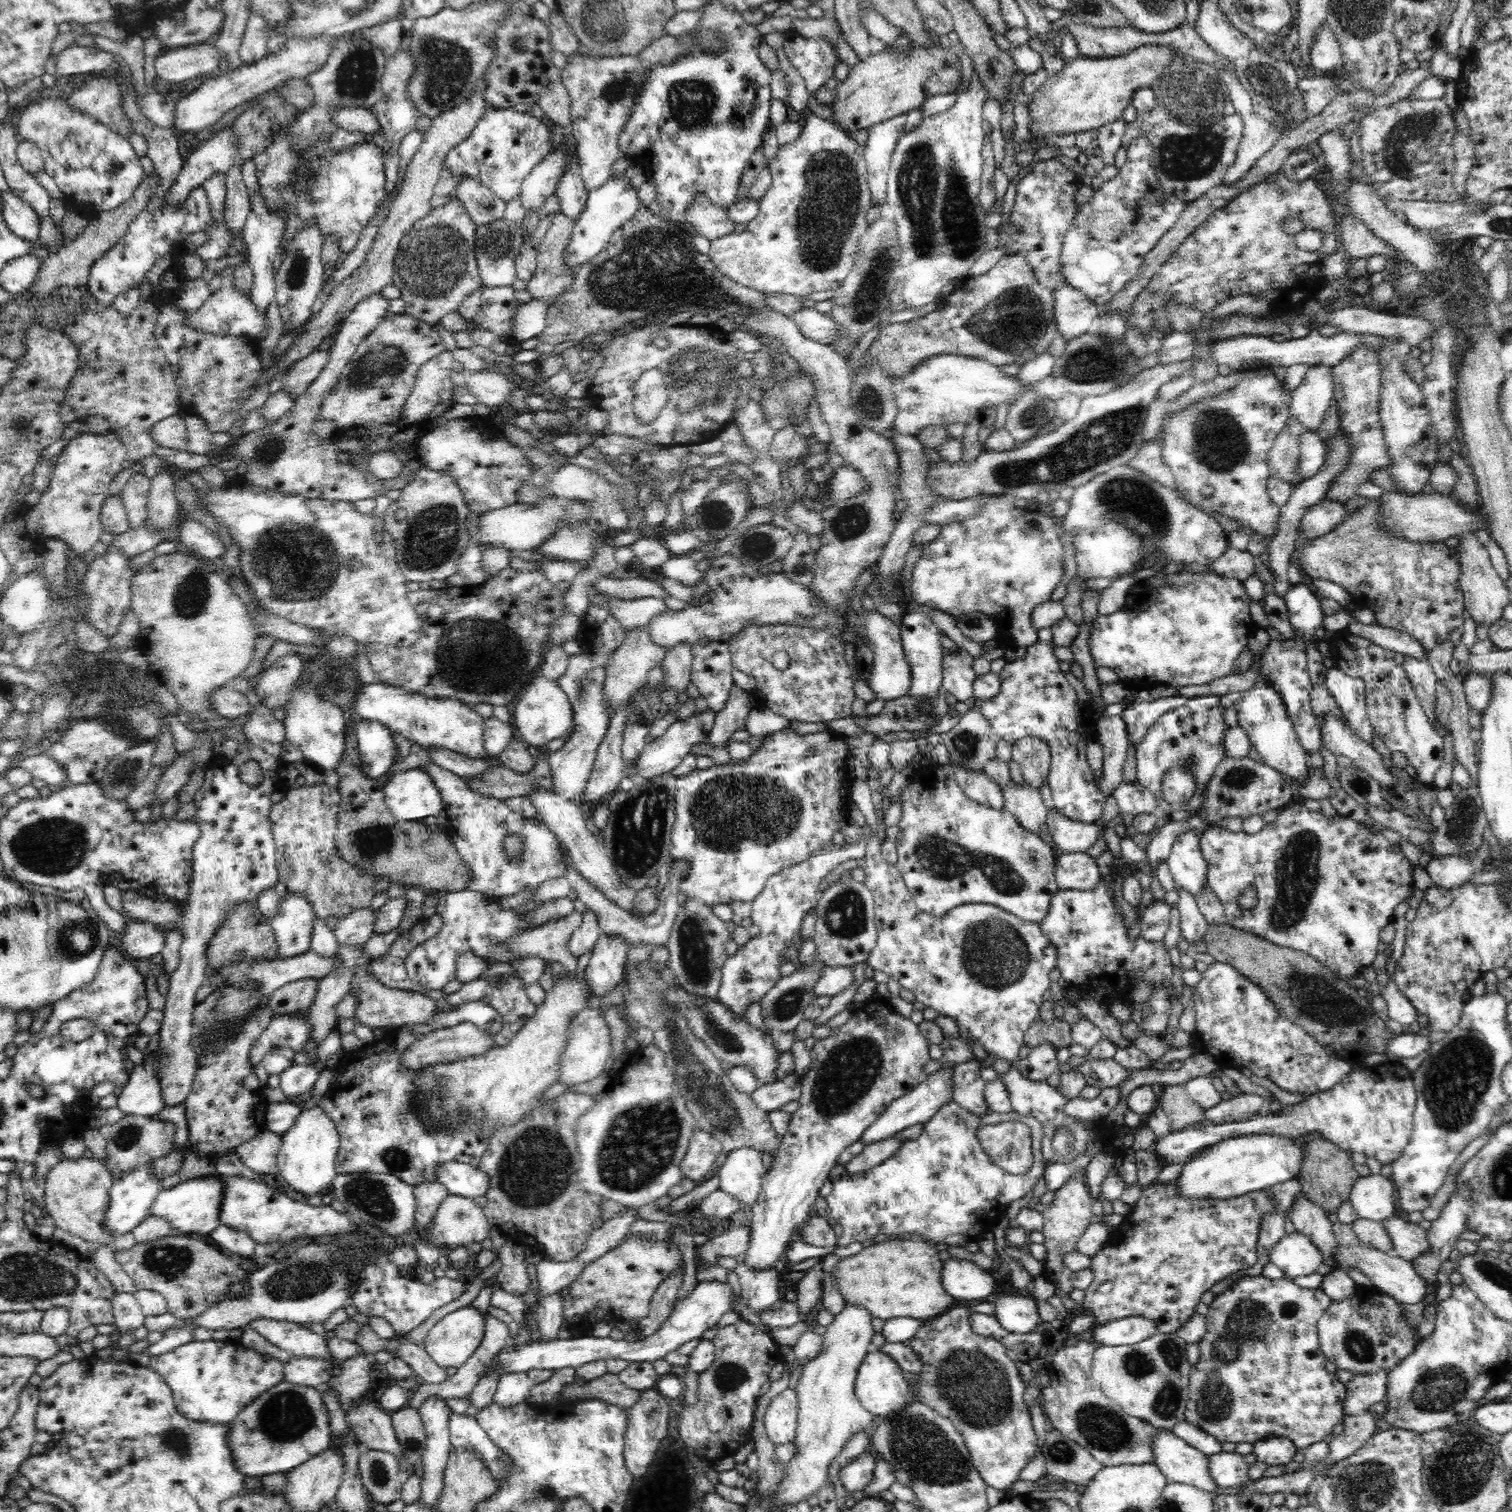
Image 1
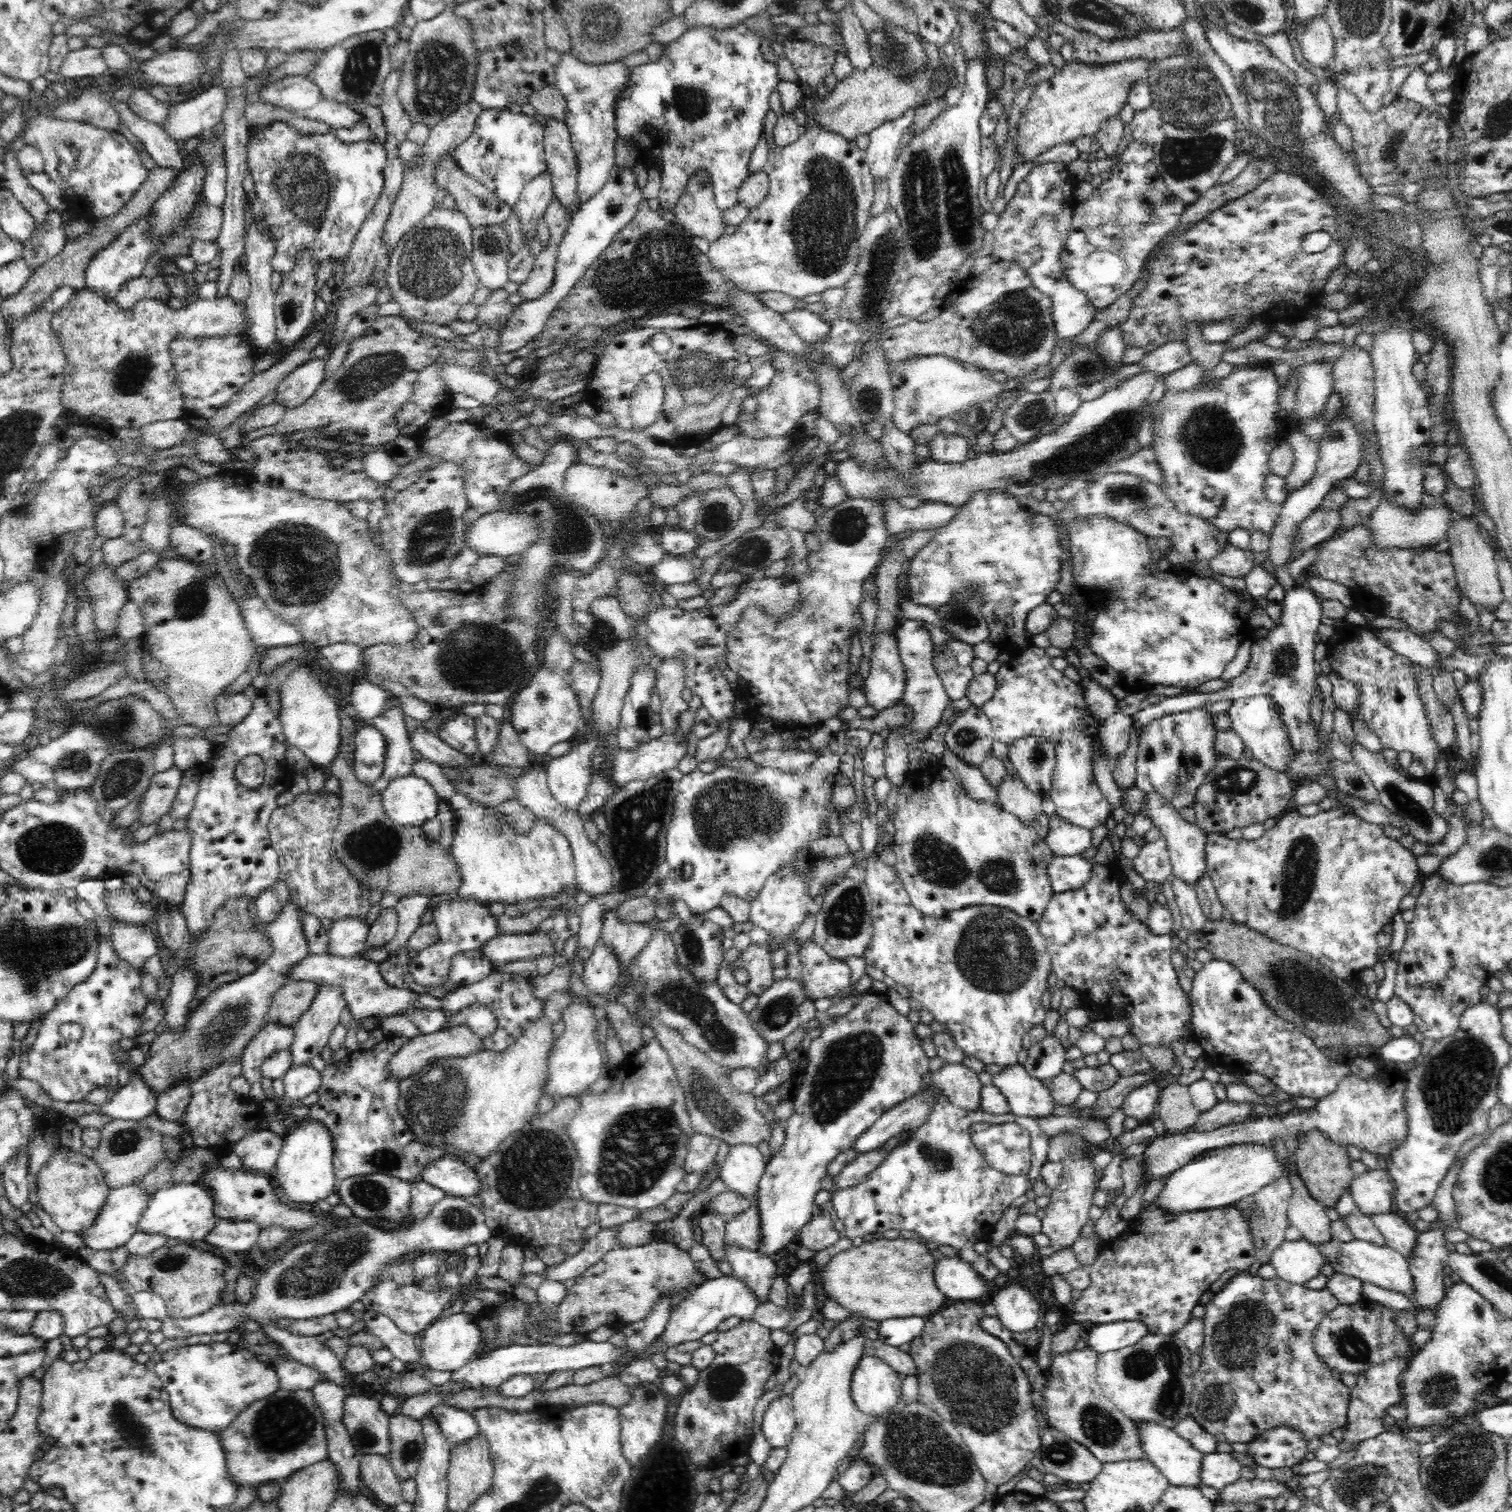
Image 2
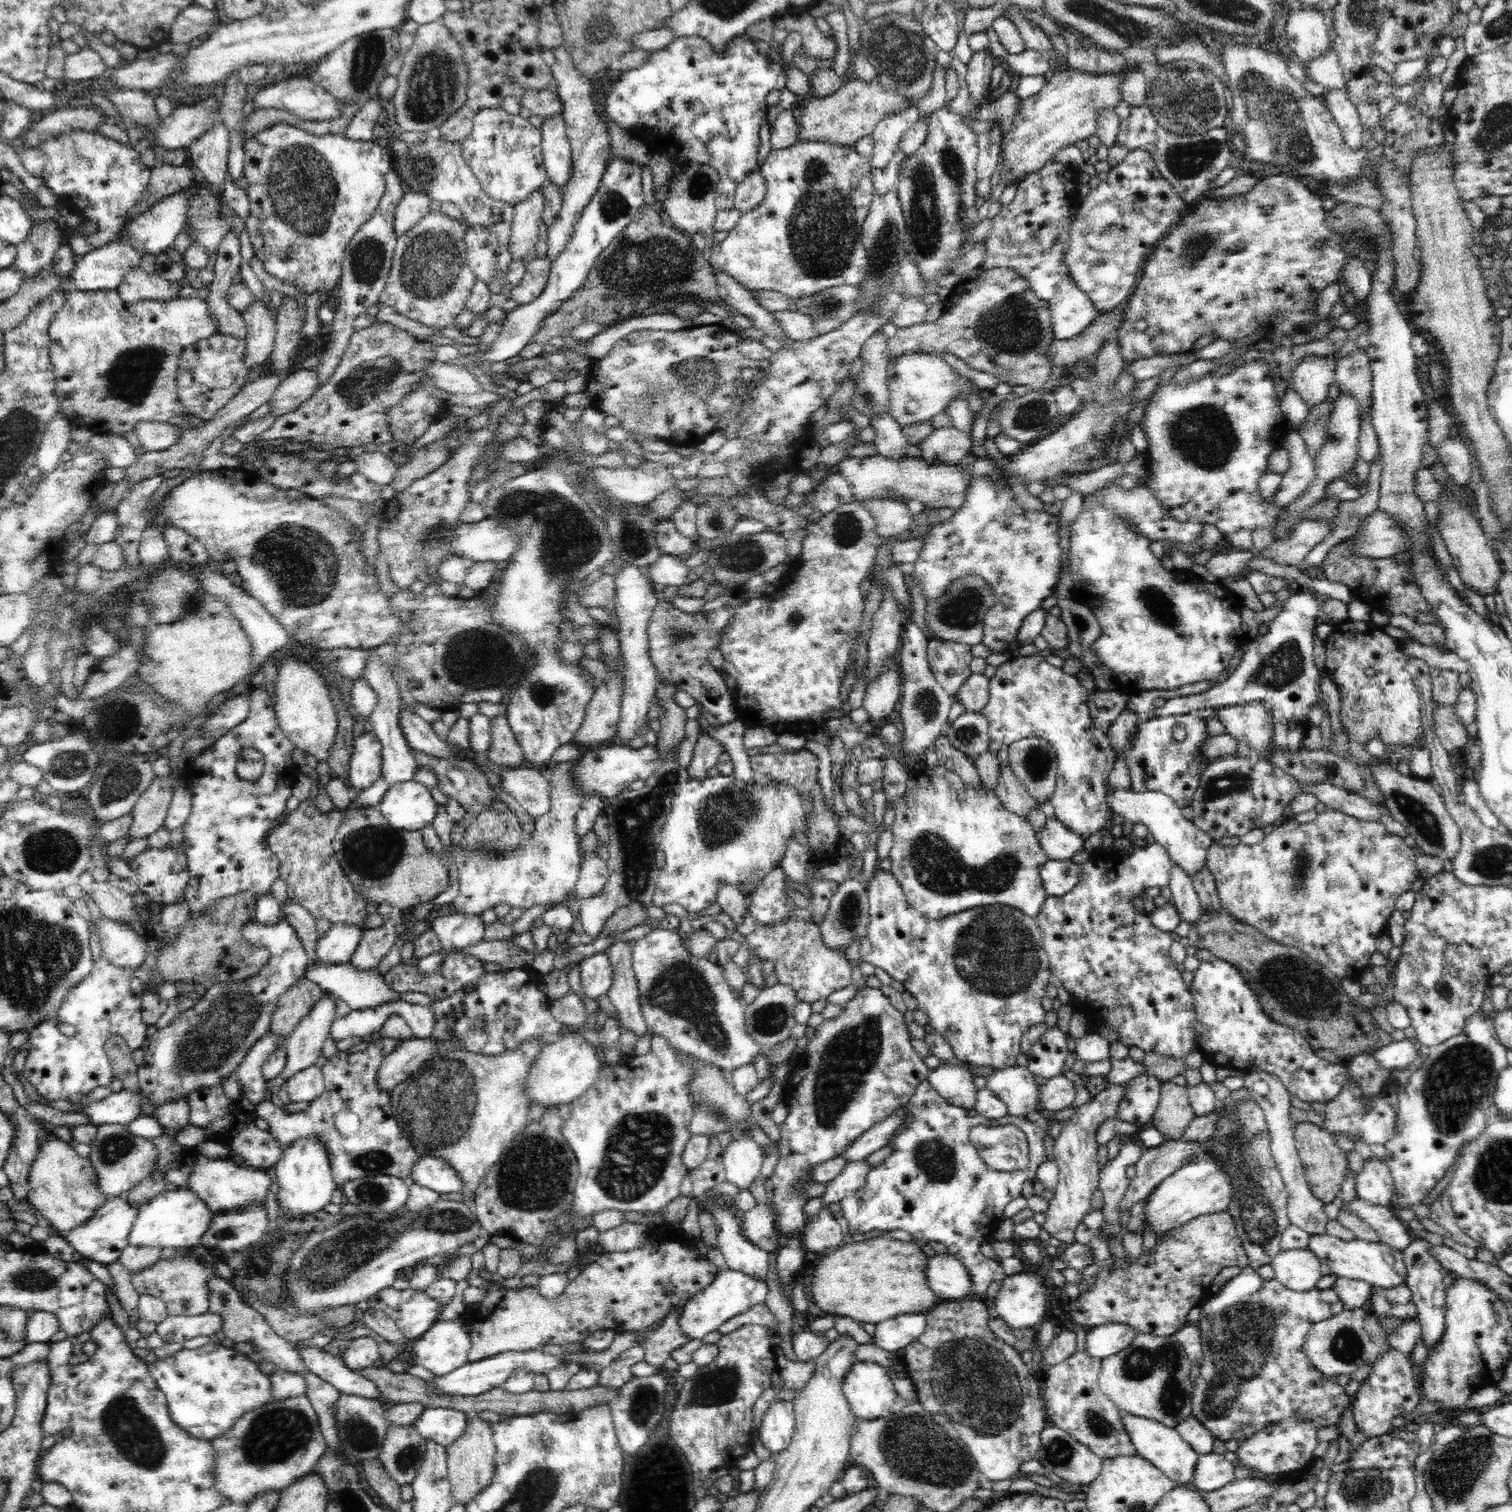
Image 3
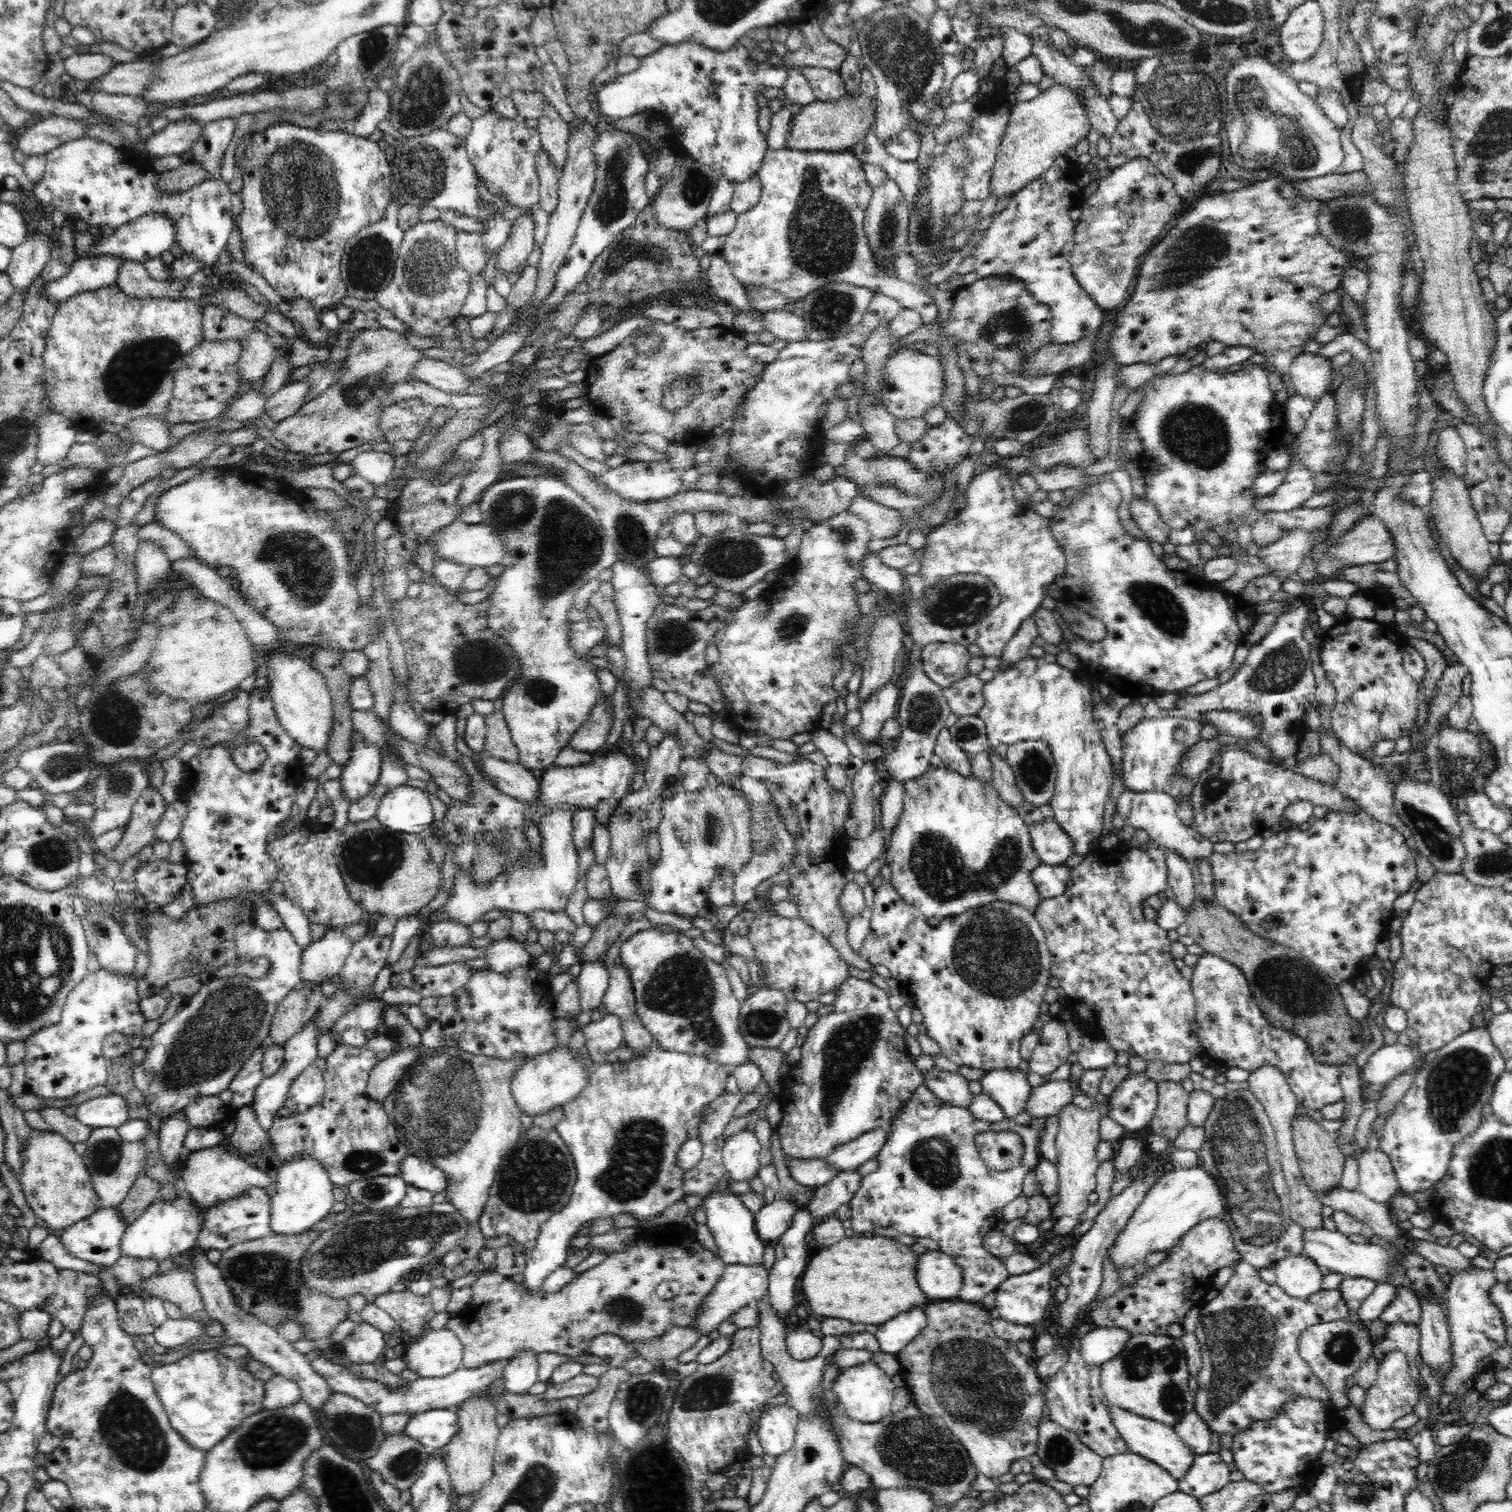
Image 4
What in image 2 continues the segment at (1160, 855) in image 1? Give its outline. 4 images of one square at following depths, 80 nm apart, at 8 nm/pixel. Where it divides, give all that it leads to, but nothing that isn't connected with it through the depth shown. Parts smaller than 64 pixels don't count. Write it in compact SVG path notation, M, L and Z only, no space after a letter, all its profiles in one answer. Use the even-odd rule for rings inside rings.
M1162 835L1154 842L1147 842L1141 846L1138 856L1133 859L1135 870L1144 880L1162 883L1166 878L1171 878L1171 858L1168 852L1168 843Z

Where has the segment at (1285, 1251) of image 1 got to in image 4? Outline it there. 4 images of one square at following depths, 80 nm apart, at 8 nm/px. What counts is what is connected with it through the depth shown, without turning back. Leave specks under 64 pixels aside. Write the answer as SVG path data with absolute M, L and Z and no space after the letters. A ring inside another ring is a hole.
M1306 1254L1275 1260L1272 1266L1275 1283L1284 1289L1288 1296L1305 1299L1323 1289L1321 1286L1324 1275Z

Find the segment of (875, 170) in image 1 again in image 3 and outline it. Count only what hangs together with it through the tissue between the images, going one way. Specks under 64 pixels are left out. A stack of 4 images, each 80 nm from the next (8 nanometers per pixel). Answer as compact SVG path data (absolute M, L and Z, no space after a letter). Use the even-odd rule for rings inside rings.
M909 107L896 115L887 115L876 124L876 129L871 132L873 151L870 162L873 169L883 169L888 166L892 156L896 155L896 146L906 130L919 120L917 107Z

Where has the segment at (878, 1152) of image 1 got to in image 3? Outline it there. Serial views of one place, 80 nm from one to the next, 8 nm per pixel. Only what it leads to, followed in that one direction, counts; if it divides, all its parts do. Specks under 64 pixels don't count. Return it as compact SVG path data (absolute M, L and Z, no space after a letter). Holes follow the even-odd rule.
M866 1159L848 1163L834 1180L826 1183L827 1187L822 1194L825 1209L830 1204L840 1204L846 1196L864 1186L865 1178L872 1169Z

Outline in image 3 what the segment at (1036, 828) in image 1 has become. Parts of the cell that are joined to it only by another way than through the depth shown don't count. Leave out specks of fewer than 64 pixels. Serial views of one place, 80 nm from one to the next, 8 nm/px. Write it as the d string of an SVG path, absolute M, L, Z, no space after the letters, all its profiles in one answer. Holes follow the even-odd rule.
M1000 766L1000 776L997 781L995 791L1006 810L1026 817L1032 808L1039 808L1038 801L1034 797L1028 796L1026 787L1022 785L1010 766Z

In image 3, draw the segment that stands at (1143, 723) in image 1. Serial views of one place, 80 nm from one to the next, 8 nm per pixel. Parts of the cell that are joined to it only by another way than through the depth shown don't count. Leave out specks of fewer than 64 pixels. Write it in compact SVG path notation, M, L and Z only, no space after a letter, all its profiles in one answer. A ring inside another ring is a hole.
M1296 588L1286 600L1283 610L1268 623L1267 633L1258 634L1253 640L1248 640L1248 649L1242 655L1241 663L1224 682L1213 685L1200 694L1169 698L1166 704L1153 708L1155 710L1154 717L1194 713L1196 710L1202 710L1202 708L1221 709L1236 706L1240 703L1260 702L1264 703L1272 713L1274 750L1298 752L1304 749L1304 739L1307 737L1307 731L1310 728L1308 712L1312 705L1318 703L1319 699L1316 682L1318 682L1320 670L1314 663L1312 649L1314 648L1315 629L1317 628L1316 618L1321 613L1318 610L1318 602L1314 597L1310 592L1304 592Z

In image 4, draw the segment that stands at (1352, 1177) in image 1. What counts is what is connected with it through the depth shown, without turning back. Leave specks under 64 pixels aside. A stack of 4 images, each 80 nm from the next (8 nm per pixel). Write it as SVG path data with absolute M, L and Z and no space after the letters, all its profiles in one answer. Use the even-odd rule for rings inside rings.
M1307 1114L1292 1118L1292 1140L1304 1182L1318 1196L1332 1188L1338 1188L1343 1175L1346 1156L1338 1147L1335 1136L1329 1134L1320 1123L1310 1119Z

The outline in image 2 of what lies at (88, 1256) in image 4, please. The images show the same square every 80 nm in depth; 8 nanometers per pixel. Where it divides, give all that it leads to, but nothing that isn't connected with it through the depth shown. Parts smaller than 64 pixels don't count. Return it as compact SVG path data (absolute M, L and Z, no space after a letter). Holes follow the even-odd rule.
M140 1181L133 1182L131 1185L123 1186L122 1188L112 1189L94 1224L86 1232L78 1235L83 1238L85 1246L92 1250L113 1251L118 1246L126 1244L132 1238L150 1198L152 1198L152 1195L142 1187Z

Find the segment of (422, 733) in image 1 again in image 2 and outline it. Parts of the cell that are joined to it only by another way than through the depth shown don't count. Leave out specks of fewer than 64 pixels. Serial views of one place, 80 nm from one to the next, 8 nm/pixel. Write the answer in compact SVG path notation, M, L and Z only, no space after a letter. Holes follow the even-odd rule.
M359 677L356 679L356 682L354 682L354 686L352 686L352 694L350 694L350 698L348 698L348 702L350 702L350 708L352 708L352 712L354 712L354 716L356 717L356 719L372 719L374 718L374 716L380 716L380 714L384 714L384 710L386 710L386 708L388 708L388 704L390 704L390 702L393 702L393 701L398 701L397 699L396 700L392 700L392 695L390 695L390 691L384 691L384 689L380 688L378 685L370 682L370 681L367 681L366 678L363 678L363 677ZM454 708L456 712L446 719L446 723L436 732L436 737L465 755L476 754L478 744L475 718L464 714L460 708Z

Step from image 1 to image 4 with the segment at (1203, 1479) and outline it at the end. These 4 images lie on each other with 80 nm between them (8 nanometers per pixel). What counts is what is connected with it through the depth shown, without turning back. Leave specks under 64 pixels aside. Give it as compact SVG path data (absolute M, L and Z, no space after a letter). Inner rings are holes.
M1109 1406L1112 1423L1116 1431L1128 1446L1129 1452L1142 1456L1144 1459L1158 1464L1168 1472L1176 1481L1180 1481L1188 1473L1190 1466L1194 1463L1195 1455L1192 1450L1182 1442L1173 1426L1161 1424L1154 1420L1134 1415L1116 1406Z

